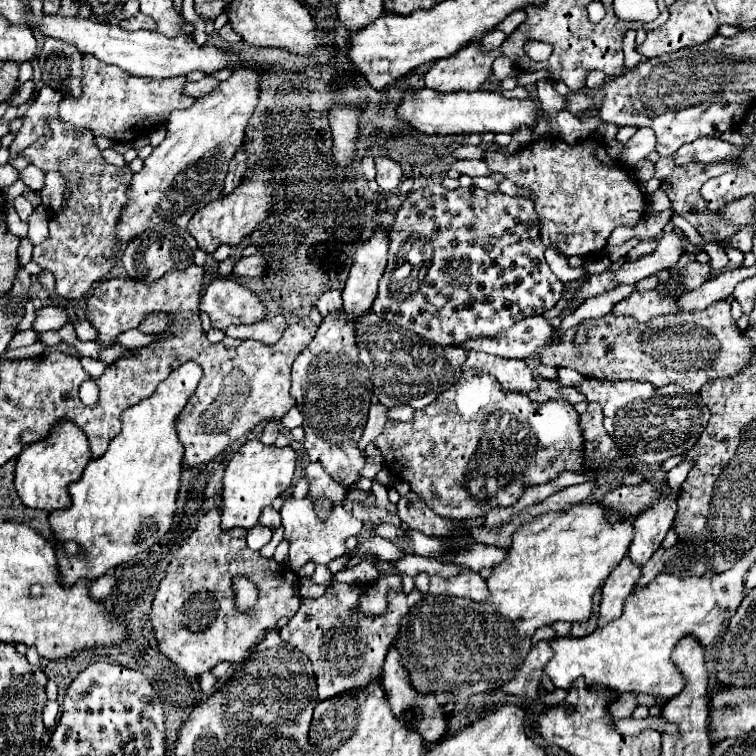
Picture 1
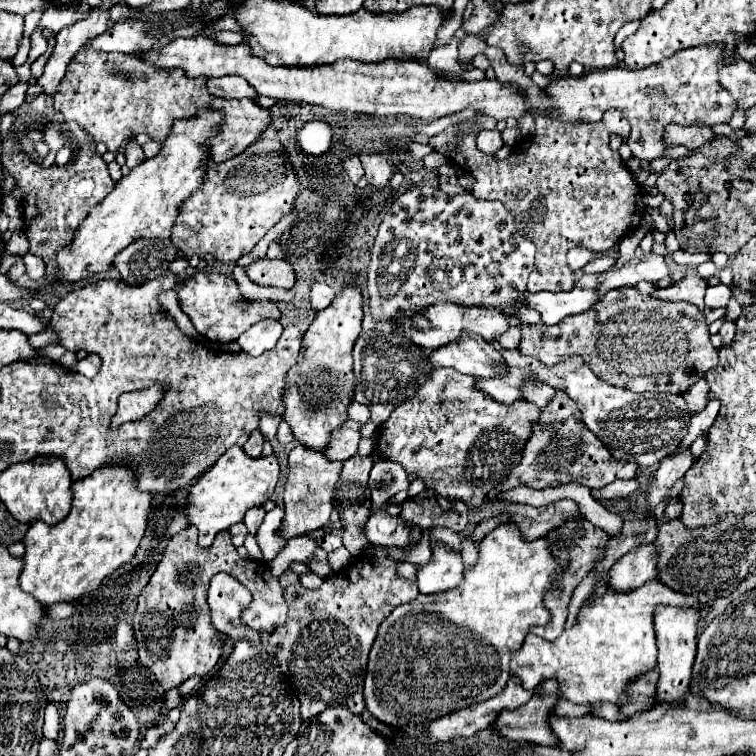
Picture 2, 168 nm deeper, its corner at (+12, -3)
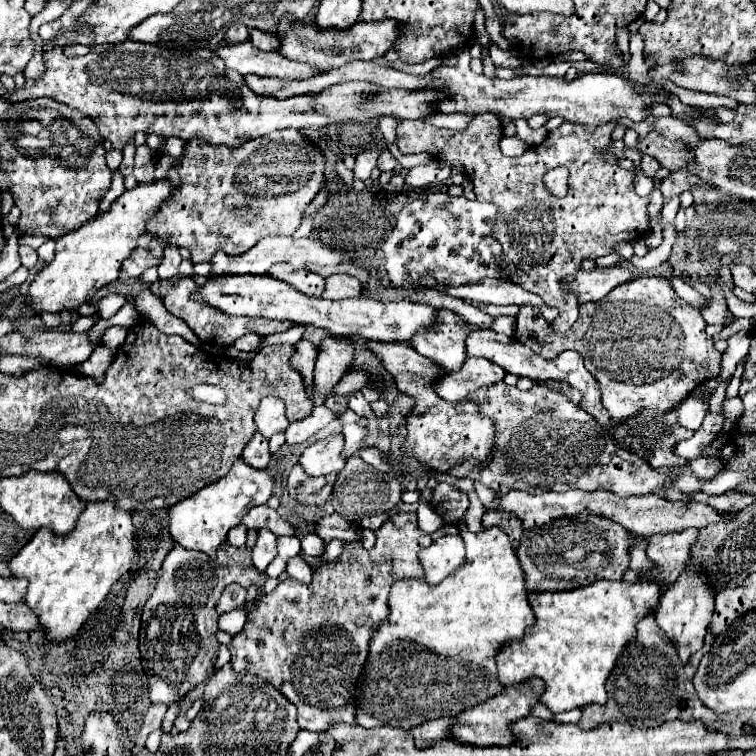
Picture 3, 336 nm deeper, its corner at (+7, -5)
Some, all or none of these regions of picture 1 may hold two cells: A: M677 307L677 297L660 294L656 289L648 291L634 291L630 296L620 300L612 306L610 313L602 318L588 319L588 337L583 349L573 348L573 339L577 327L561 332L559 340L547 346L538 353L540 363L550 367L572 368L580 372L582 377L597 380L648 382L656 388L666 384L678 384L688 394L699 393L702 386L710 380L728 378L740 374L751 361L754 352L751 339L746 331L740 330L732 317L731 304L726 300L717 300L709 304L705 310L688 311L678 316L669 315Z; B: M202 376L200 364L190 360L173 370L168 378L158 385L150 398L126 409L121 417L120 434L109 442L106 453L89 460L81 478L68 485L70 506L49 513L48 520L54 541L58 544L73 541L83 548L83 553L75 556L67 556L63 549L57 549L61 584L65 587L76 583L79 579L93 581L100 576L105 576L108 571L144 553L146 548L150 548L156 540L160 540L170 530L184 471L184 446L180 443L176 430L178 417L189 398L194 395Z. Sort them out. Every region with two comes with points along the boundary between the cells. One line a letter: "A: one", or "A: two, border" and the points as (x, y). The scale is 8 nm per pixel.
A: two, border (610, 313), (633, 317), (640, 323), (644, 323), (652, 317), (667, 314)
B: one

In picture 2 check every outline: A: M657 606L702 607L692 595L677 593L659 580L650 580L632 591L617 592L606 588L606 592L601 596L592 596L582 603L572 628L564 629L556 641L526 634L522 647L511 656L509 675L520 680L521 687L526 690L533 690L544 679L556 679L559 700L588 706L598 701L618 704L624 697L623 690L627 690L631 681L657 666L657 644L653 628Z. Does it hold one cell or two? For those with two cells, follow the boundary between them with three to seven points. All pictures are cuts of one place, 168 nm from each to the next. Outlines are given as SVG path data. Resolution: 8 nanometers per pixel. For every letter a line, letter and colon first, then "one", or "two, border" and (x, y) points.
A: one

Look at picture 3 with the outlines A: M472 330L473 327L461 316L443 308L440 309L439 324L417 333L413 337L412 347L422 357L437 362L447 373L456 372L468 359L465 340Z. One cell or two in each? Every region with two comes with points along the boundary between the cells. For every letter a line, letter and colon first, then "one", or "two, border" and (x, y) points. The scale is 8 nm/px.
A: one

